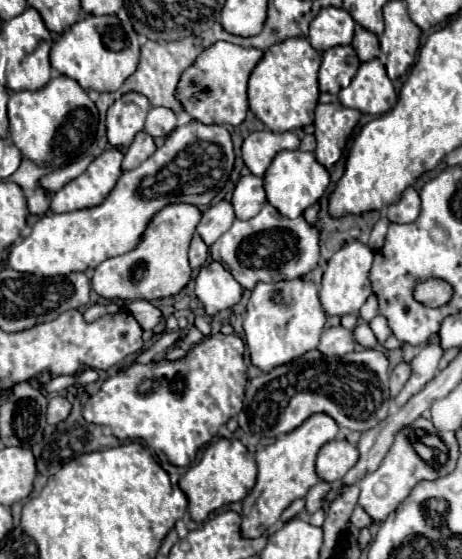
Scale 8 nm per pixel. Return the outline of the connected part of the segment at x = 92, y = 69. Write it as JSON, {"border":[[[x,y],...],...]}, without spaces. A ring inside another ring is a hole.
{"border":[[[87,16],[73,24],[57,38],[51,50],[51,66],[79,82],[83,90],[115,92],[137,70],[139,40],[135,32],[127,32],[117,16]]]}

